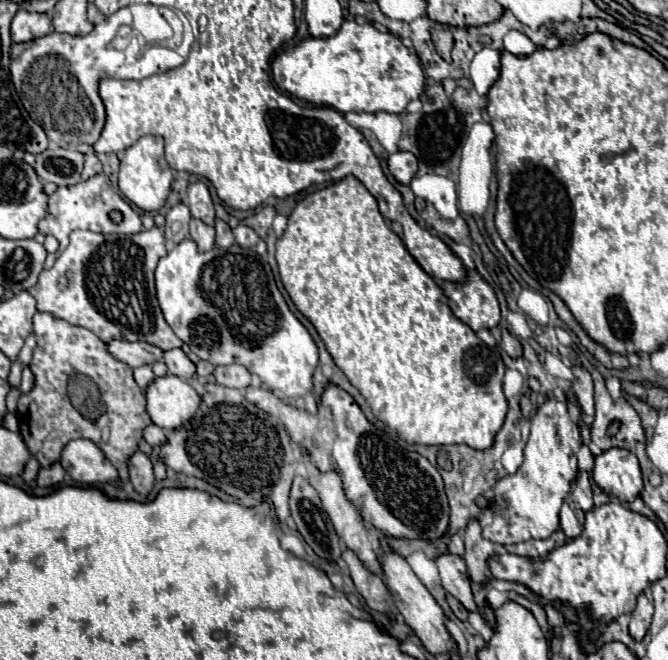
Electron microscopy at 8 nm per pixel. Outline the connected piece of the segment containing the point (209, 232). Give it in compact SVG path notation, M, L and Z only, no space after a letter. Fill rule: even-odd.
M192 219L190 221L190 239L196 241L198 251L210 251L214 247L214 227Z

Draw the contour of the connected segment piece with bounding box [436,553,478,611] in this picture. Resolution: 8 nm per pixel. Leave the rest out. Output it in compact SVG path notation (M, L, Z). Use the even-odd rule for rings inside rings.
M442 555L436 561L436 567L440 571L440 577L446 585L446 591L454 595L468 611L478 611L472 591L470 591L470 579L468 579L468 569L464 561L458 555Z

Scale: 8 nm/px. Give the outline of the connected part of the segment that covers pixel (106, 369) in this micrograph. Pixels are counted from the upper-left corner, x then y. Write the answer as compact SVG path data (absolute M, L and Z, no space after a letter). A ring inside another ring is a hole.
M36 313L34 335L36 349L30 361L30 371L34 373L34 389L18 399L20 435L30 455L34 455L42 467L50 467L60 461L62 449L68 445L68 441L84 437L102 449L102 453L118 469L120 481L126 485L126 463L138 451L138 443L142 441L144 429L152 425L152 419L146 411L144 393L132 377L132 367L124 365L114 355L110 355L106 345L92 331L84 327L72 327L66 321L56 321L48 313ZM84 417L88 417L88 421ZM90 421L96 425L92 425Z

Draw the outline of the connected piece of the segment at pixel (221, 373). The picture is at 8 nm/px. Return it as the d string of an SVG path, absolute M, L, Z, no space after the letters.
M226 365L226 367L216 367L214 379L218 385L232 387L232 389L246 389L252 383L252 375L248 369L242 365Z

